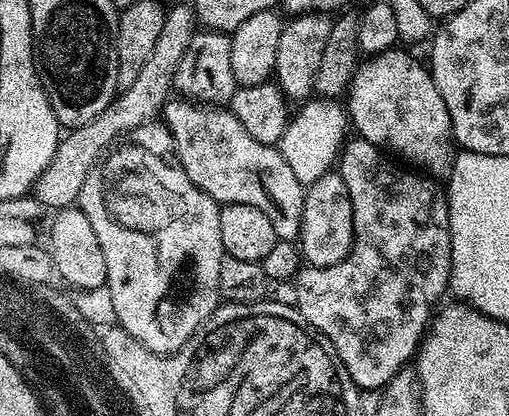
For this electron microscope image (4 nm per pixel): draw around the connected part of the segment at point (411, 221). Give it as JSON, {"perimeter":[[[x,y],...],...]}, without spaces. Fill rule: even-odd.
{"perimeter":[[[353,137],[342,146],[339,156],[339,173],[343,177],[343,181],[347,181],[347,193],[351,193],[353,248],[347,253],[347,257],[343,257],[343,261],[339,261],[335,265],[327,265],[326,267],[311,267],[305,265],[298,270],[295,276],[295,284],[297,283],[297,300],[295,300],[295,306],[297,310],[303,313],[303,317],[307,317],[307,321],[311,325],[315,325],[315,329],[324,336],[324,338],[333,342],[335,349],[339,353],[339,357],[343,361],[343,365],[347,369],[347,373],[351,377],[351,381],[358,389],[365,389],[365,387],[380,389],[386,387],[391,381],[391,377],[398,375],[406,364],[408,364],[405,362],[407,362],[408,359],[410,362],[410,360],[416,356],[417,348],[421,340],[424,339],[426,330],[431,322],[431,312],[438,306],[437,298],[439,298],[444,291],[447,291],[453,274],[451,233],[449,232],[449,201],[442,184],[440,187],[440,185],[437,184],[440,182],[438,182],[436,178],[426,177],[424,174],[418,173],[413,169],[400,171],[396,165],[398,166],[382,148],[377,147],[374,143],[366,139]]]}

